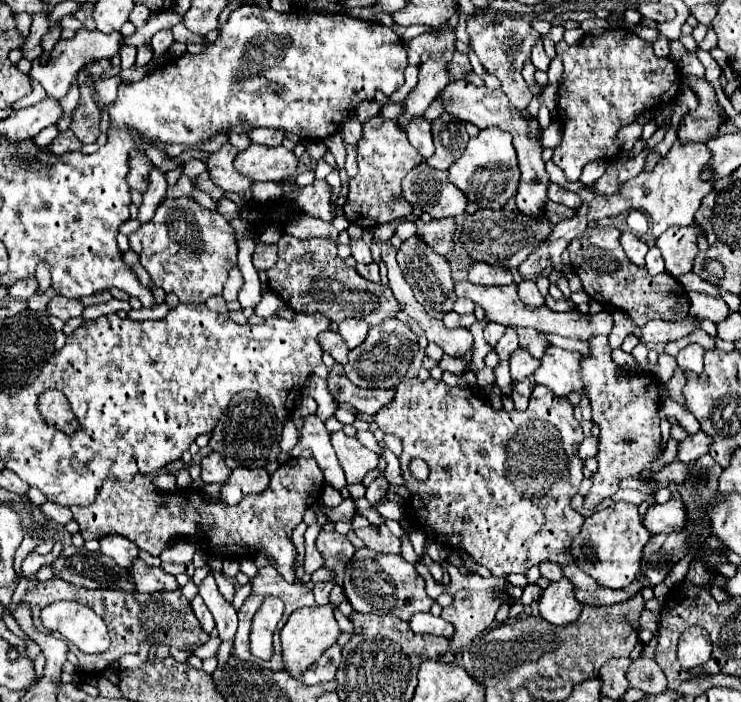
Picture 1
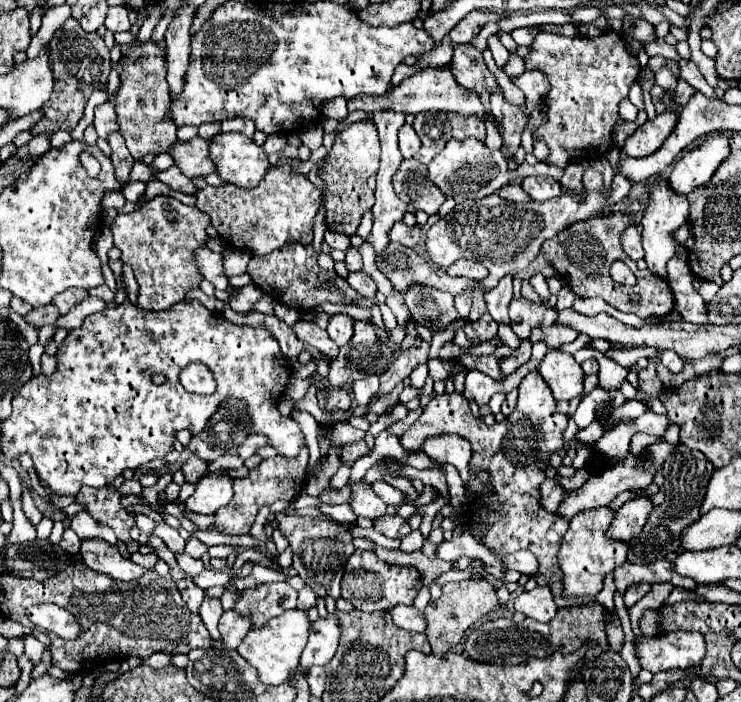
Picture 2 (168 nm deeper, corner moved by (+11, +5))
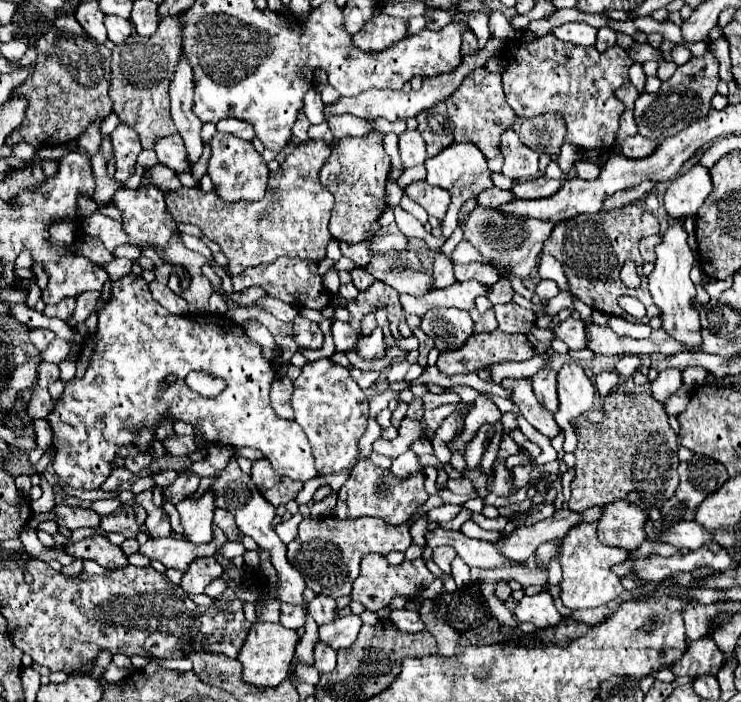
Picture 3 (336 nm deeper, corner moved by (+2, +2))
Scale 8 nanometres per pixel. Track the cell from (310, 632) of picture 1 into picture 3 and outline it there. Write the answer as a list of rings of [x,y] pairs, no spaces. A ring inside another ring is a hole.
[[[272,622],[252,624],[252,628],[246,636],[246,642],[238,654],[238,660],[244,666],[244,672],[242,672],[244,680],[254,684],[254,686],[278,686],[288,676],[298,642],[300,642],[298,632],[284,628],[280,622],[276,622],[276,624],[272,624]]]

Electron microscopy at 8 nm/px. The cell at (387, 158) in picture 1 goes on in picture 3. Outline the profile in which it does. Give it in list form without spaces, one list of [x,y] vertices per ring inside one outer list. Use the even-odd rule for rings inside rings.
[[[370,132],[360,138],[342,138],[320,170],[320,182],[334,194],[336,202],[330,216],[330,232],[340,242],[362,242],[370,224],[378,220],[384,204],[384,186],[390,172],[390,158],[382,148],[382,134]]]

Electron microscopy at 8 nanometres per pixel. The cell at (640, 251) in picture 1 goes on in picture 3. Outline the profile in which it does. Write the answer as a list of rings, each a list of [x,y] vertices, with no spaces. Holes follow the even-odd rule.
[[[648,236],[640,240],[640,254],[644,262],[654,262],[654,246],[660,242],[660,236]]]

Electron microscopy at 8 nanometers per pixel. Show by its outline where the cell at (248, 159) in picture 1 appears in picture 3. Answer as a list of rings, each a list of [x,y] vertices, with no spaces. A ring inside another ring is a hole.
[[[216,132],[214,138],[210,140],[210,146],[212,158],[208,164],[208,174],[214,182],[214,190],[218,196],[236,202],[236,200],[260,200],[266,194],[270,170],[250,142],[238,140],[236,136],[230,136],[226,132]]]

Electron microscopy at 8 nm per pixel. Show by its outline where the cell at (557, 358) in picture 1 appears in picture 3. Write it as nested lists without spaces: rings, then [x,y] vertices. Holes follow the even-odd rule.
[[[566,362],[558,370],[558,398],[560,408],[556,412],[556,422],[564,430],[564,452],[574,452],[576,434],[572,430],[574,416],[582,416],[594,406],[594,384],[586,376],[584,368],[576,362]]]

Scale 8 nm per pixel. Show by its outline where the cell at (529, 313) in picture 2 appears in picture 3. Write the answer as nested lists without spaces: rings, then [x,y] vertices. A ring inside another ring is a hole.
[[[568,318],[564,322],[560,322],[556,328],[550,328],[554,332],[556,338],[564,340],[570,350],[580,350],[586,348],[586,334],[584,334],[584,322],[582,320],[574,320]]]

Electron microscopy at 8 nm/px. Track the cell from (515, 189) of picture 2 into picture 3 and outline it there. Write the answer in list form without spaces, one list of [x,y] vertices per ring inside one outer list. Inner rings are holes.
[[[490,188],[478,196],[478,204],[486,208],[498,208],[502,204],[508,204],[514,200],[514,194],[510,190],[500,190],[500,188]]]

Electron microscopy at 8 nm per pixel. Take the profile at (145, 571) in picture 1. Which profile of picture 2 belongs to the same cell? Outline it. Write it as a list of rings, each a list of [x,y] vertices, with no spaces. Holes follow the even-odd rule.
[[[81,539],[81,549],[79,549],[81,559],[85,561],[87,567],[105,573],[117,581],[133,581],[139,579],[147,569],[135,565],[131,559],[121,557],[115,545],[109,545],[103,539]]]

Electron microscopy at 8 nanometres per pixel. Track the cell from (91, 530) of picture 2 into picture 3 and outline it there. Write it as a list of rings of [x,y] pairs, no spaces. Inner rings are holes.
[[[56,504],[52,512],[33,513],[27,522],[27,526],[36,529],[38,524],[46,520],[56,520],[56,524],[66,526],[70,530],[76,528],[98,528],[100,526],[100,516],[94,510],[84,510],[84,508],[70,508],[64,504]]]

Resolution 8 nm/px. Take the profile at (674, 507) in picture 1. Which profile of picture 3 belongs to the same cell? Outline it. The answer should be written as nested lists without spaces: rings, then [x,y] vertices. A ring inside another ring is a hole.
[[[618,500],[606,506],[604,516],[600,518],[598,538],[602,544],[620,546],[634,552],[646,540],[646,522],[648,514],[642,512],[642,508],[634,508],[634,504]]]

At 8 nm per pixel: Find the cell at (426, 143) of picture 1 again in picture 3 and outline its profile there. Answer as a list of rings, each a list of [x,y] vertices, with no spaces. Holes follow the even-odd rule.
[[[406,130],[400,136],[398,148],[400,148],[400,158],[402,158],[404,168],[422,164],[426,160],[426,144],[418,130]]]

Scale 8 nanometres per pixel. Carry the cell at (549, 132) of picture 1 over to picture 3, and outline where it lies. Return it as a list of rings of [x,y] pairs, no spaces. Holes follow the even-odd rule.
[[[564,142],[562,148],[560,148],[560,152],[558,152],[558,158],[556,158],[558,166],[562,168],[562,172],[566,174],[566,172],[570,170],[570,166],[572,166],[574,162],[578,162],[578,160],[582,160],[582,148]]]

